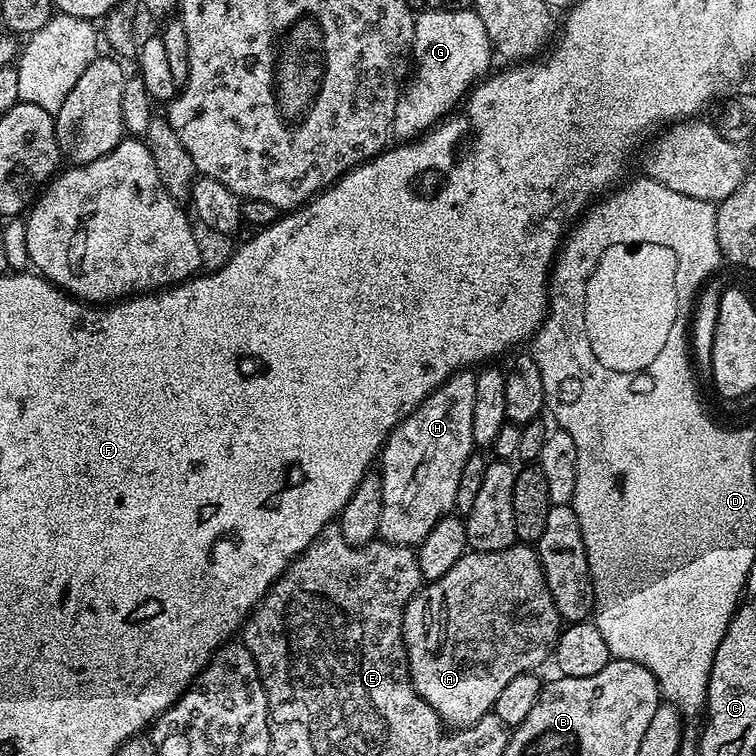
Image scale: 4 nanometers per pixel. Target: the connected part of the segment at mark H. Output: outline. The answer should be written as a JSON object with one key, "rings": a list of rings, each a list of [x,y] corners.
{"rings":[[[475,371],[454,373],[388,436],[378,457],[384,503],[379,539],[407,548],[418,546],[437,522],[455,509],[462,466],[474,455],[475,385]]]}

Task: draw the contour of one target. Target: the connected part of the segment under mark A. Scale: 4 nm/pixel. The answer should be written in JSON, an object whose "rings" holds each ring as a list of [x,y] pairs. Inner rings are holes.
{"rings":[[[517,542],[506,550],[494,550],[493,552],[469,550],[464,553],[462,558],[458,558],[458,562],[454,562],[454,566],[450,566],[450,570],[446,570],[446,574],[442,574],[442,578],[427,581],[420,591],[412,595],[411,602],[406,606],[404,611],[404,645],[408,651],[408,669],[412,685],[427,704],[434,706],[434,710],[449,729],[469,728],[471,724],[478,722],[495,709],[498,698],[502,695],[502,690],[506,690],[506,686],[510,682],[514,682],[514,678],[518,678],[523,672],[535,673],[536,667],[547,656],[549,659],[553,655],[556,640],[560,637],[561,631],[562,621],[554,606],[554,598],[550,598],[550,590],[546,586],[546,578],[540,565],[540,555],[536,553],[535,547]]]}

